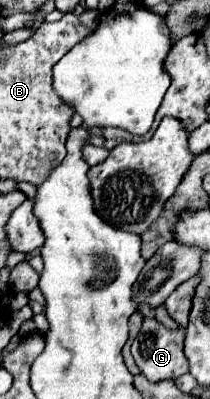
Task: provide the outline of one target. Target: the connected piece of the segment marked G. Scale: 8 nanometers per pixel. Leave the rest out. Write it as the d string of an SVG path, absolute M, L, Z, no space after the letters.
M145 319L139 335L135 337L135 341L131 345L131 355L137 363L137 367L141 369L141 373L151 383L159 383L165 379L177 379L177 377L189 373L187 357L183 353L183 339L185 339L185 327L179 327L173 331L173 329L163 327L157 319Z

